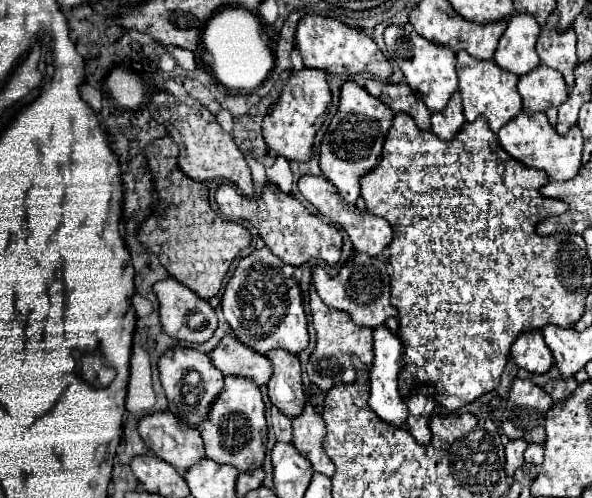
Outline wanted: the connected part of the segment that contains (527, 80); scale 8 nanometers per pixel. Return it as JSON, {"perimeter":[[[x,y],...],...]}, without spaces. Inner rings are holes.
{"perimeter":[[[544,65],[534,69],[534,73],[526,73],[526,77],[520,77],[518,81],[518,91],[522,95],[526,113],[546,111],[550,105],[560,107],[568,99],[566,89],[568,85],[564,77]]]}

